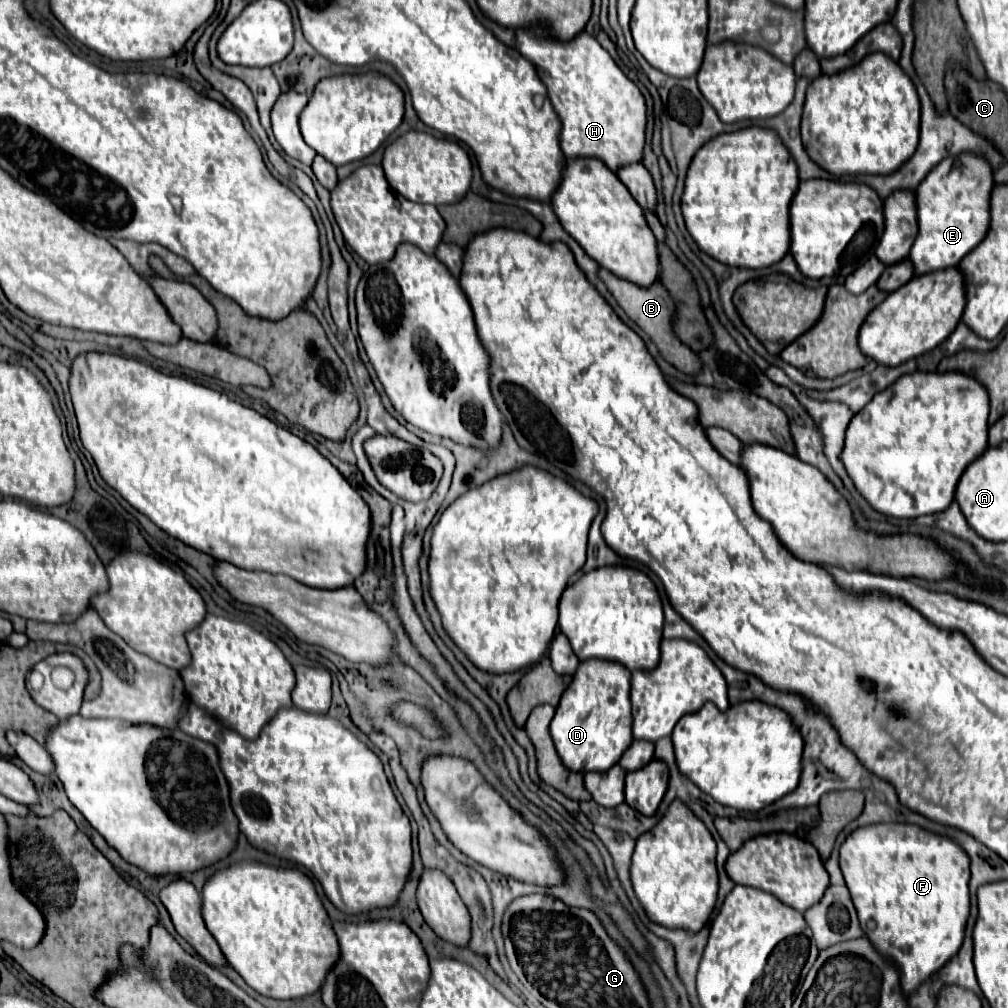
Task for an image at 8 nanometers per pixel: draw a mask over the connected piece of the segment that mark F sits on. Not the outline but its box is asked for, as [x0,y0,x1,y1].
[839,822,969,994]

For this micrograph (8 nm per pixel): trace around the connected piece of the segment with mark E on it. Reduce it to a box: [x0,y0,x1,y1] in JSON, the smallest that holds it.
[909,152,991,274]

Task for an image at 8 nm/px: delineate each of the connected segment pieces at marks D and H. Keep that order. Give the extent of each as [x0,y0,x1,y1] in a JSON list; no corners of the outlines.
[[549,658,633,772],[517,26,647,170]]

